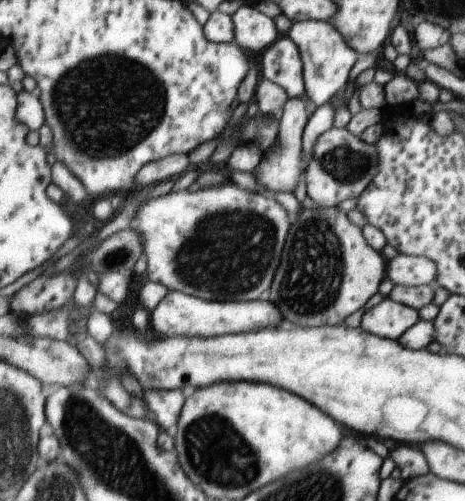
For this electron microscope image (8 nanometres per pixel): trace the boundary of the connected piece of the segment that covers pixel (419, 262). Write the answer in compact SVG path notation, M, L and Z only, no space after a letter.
M399 253L396 258L388 261L388 266L387 276L396 285L434 286L439 273L438 265L433 260L404 253Z

